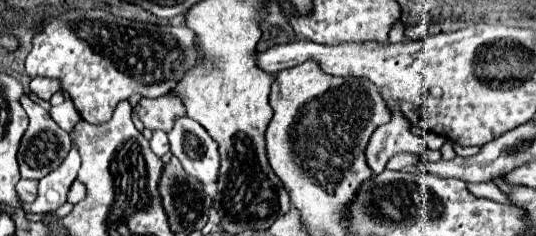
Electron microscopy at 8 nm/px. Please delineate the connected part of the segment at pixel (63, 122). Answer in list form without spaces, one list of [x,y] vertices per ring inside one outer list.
[[[67,97],[67,101],[61,105],[61,107],[51,107],[49,115],[59,123],[59,127],[63,127],[67,133],[73,131],[73,123],[79,123],[81,121],[81,115],[79,111],[75,109],[73,101]]]

